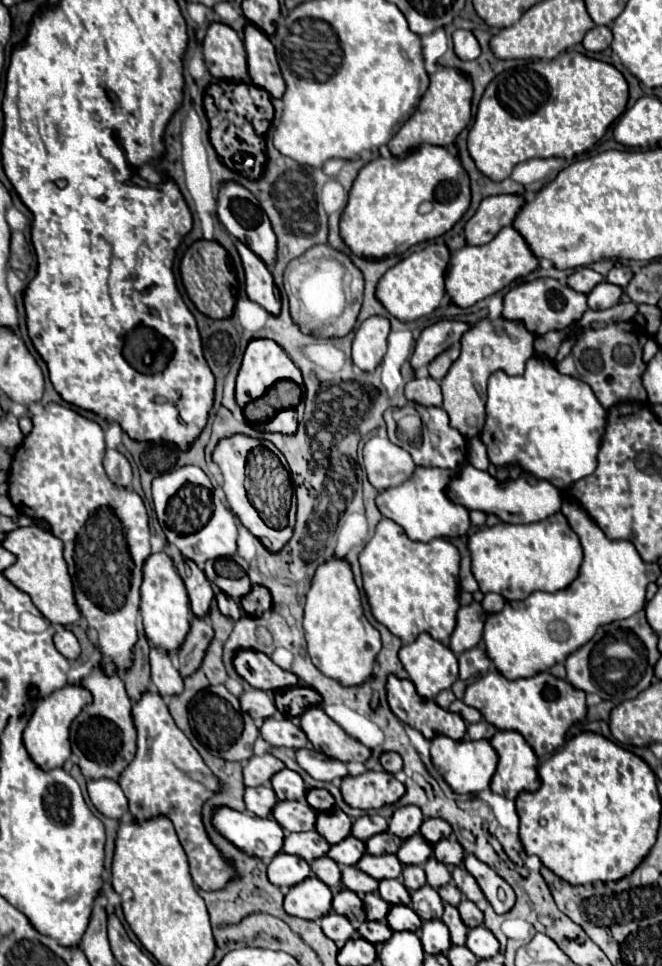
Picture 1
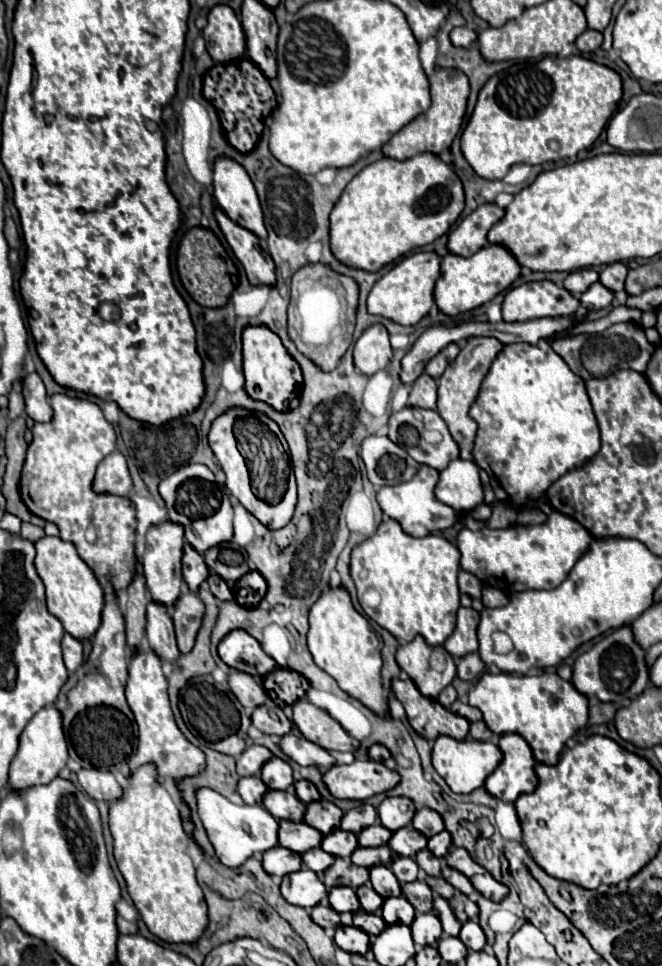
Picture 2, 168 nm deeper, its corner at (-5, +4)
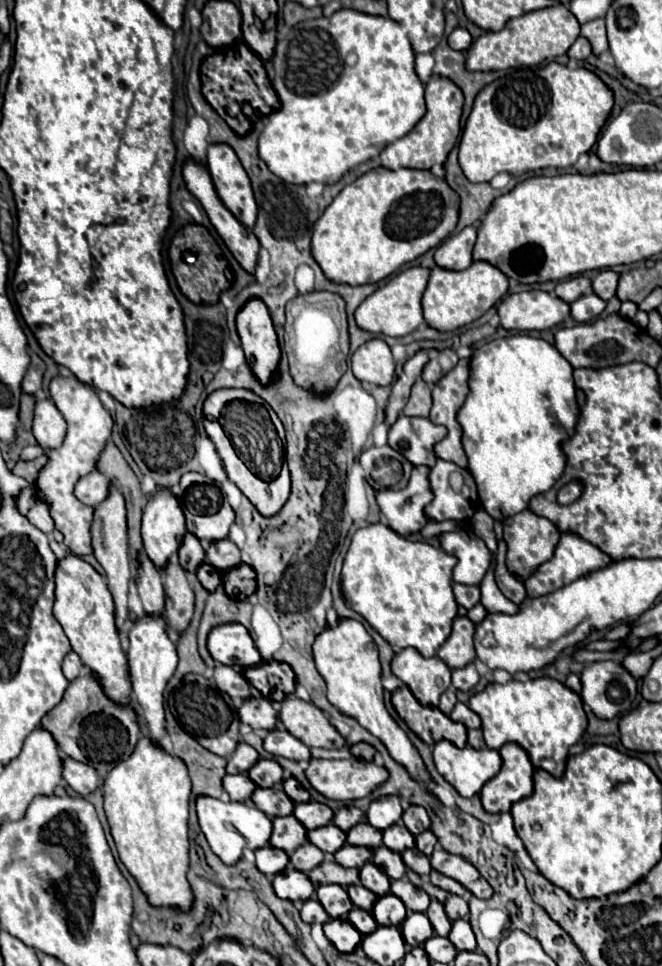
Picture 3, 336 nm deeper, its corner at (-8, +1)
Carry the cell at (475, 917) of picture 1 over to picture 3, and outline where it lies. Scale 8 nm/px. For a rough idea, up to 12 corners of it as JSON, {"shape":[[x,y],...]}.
{"shape":[[448,895],[444,909],[450,921],[468,919],[468,903]]}

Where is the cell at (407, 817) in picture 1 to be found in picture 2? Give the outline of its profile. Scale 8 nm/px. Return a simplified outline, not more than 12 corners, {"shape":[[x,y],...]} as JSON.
{"shape":[[385,798],[379,820],[391,832],[411,824],[415,804],[409,798]]}

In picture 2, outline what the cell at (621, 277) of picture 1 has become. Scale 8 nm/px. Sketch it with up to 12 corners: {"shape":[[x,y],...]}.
{"shape":[[617,262],[607,266],[599,280],[611,292],[625,288],[627,268]]}

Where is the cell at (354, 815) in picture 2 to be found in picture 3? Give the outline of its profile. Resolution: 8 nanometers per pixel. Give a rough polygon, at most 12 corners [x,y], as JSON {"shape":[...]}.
{"shape":[[358,807],[338,809],[332,823],[342,831],[364,819]]}

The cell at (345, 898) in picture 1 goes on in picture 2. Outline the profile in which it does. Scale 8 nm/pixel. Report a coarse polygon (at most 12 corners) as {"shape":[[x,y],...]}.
{"shape":[[347,886],[329,890],[335,912],[361,910],[355,890]]}

